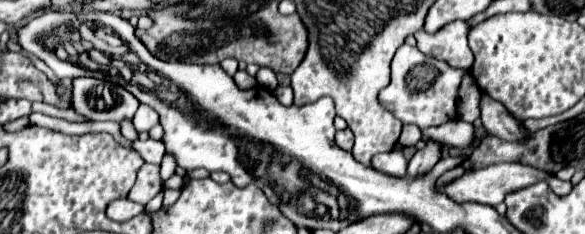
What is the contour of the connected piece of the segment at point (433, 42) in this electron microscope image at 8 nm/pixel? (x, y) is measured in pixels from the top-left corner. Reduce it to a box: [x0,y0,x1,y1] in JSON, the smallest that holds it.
[416,20,474,70]

